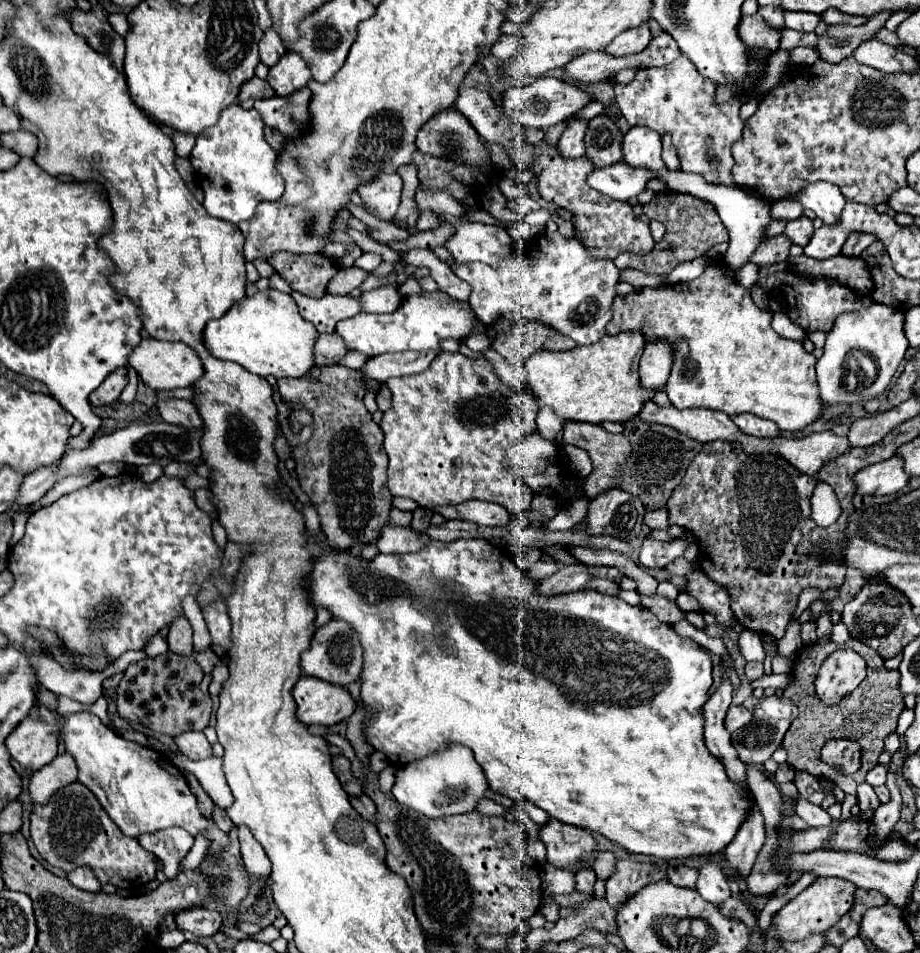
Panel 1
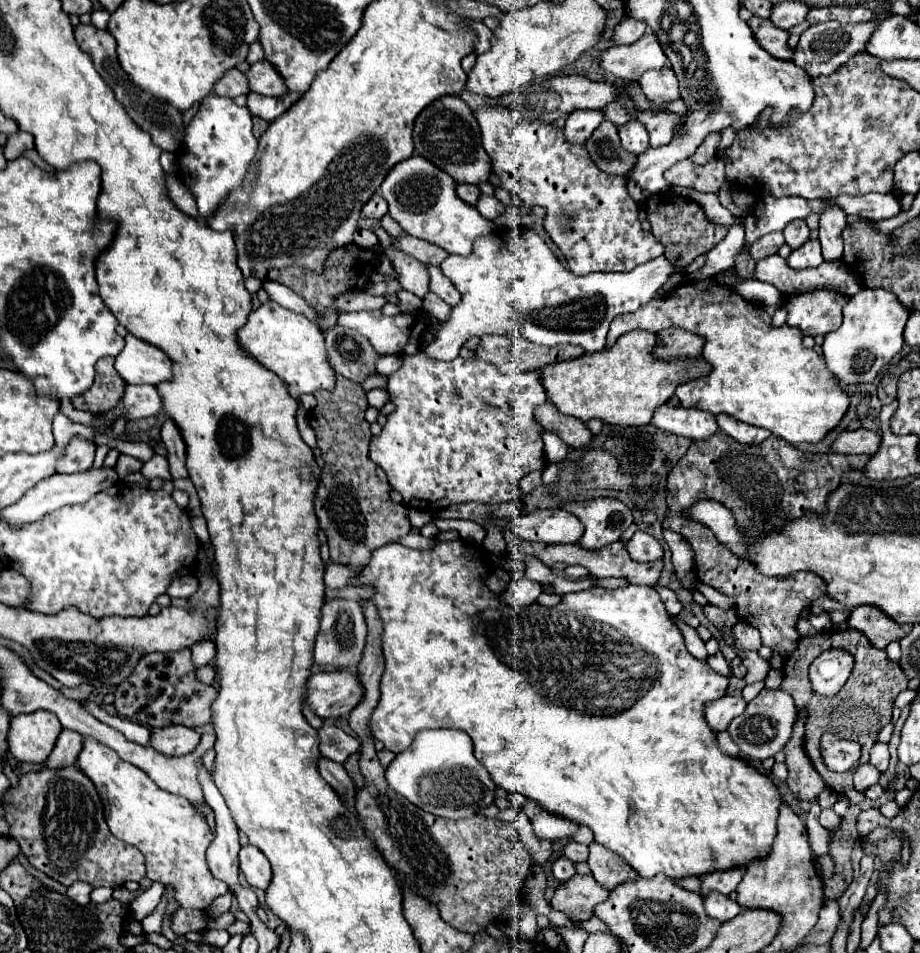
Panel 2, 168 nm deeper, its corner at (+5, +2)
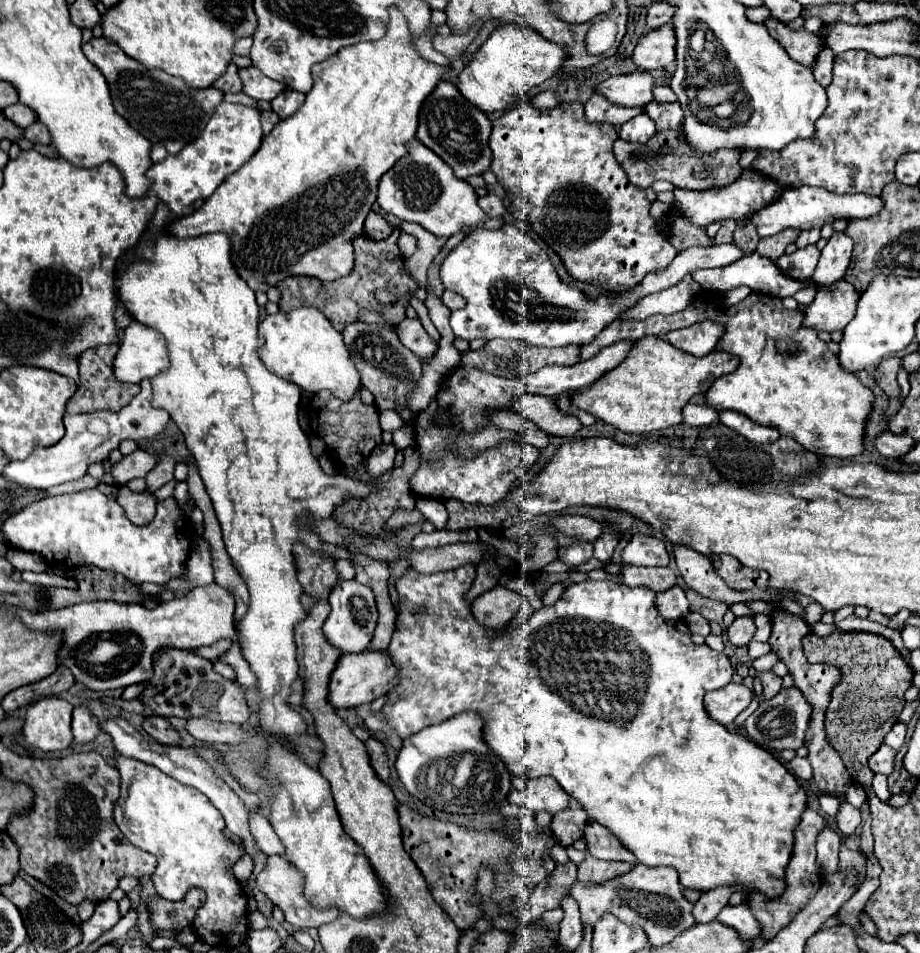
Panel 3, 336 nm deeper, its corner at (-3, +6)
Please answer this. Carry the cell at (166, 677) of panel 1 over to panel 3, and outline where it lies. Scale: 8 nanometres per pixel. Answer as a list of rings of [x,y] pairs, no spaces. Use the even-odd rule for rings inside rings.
[[[168,648],[162,652],[160,660],[154,664],[154,676],[146,684],[144,702],[158,716],[204,716],[216,722],[234,722],[244,724],[250,718],[250,708],[246,702],[246,692],[238,686],[238,682],[230,682],[214,672],[212,662],[200,658],[186,650]]]

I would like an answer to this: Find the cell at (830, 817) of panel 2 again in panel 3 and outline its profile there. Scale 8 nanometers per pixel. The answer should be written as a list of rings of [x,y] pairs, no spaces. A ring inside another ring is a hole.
[[[844,802],[844,804],[840,806],[840,812],[838,812],[836,820],[838,820],[840,832],[842,832],[844,836],[850,836],[850,834],[854,834],[856,828],[860,826],[860,810],[854,808],[852,804]]]

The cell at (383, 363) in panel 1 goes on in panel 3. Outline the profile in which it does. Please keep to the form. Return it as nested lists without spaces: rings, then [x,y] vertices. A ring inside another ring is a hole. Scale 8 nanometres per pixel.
[[[506,224],[500,230],[474,230],[468,234],[442,262],[440,280],[446,290],[452,290],[466,300],[466,306],[454,310],[450,316],[456,338],[468,342],[476,338],[518,338],[546,348],[568,344],[584,346],[640,298],[676,286],[690,270],[728,266],[742,256],[744,250],[732,242],[708,248],[692,246],[680,252],[666,270],[648,274],[634,290],[622,292],[618,298],[600,296],[588,300],[578,288],[568,286],[558,278],[548,254],[532,238],[524,236],[518,226]]]

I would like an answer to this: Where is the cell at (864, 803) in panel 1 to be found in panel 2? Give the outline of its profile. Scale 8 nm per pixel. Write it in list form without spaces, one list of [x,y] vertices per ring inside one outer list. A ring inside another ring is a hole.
[[[860,764],[856,770],[854,770],[854,788],[858,792],[866,792],[866,788],[870,788],[872,784],[876,784],[880,778],[880,772],[872,766],[872,764]]]

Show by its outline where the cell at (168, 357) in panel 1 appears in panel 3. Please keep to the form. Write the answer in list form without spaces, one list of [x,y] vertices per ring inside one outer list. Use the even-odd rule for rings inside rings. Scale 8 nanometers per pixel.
[[[132,322],[120,340],[120,350],[114,358],[114,376],[122,382],[142,382],[166,370],[168,350],[164,338],[140,322]]]

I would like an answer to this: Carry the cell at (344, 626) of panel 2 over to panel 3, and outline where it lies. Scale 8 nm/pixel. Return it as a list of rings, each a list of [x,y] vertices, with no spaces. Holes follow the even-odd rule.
[[[340,580],[334,586],[334,590],[330,592],[328,600],[332,606],[332,612],[324,622],[324,634],[326,634],[328,642],[332,646],[340,648],[344,654],[368,650],[376,622],[378,622],[378,610],[376,610],[372,590],[368,590],[368,586],[364,586],[356,580]]]

